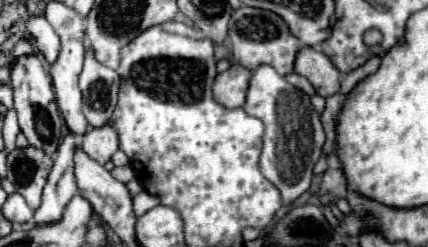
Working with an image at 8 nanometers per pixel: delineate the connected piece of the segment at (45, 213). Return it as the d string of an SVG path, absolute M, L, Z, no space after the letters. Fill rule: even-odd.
M68 134L58 148L54 166L48 174L48 182L42 192L42 204L38 206L38 210L34 210L34 222L38 226L58 222L70 198L78 192L74 182L74 162L72 162L74 146L76 146L76 138Z

